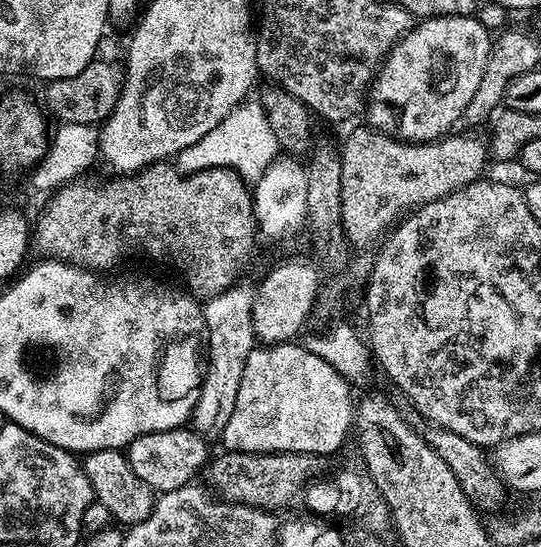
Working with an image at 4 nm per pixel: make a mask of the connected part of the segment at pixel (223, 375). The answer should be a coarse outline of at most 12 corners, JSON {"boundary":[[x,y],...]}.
{"boundary":[[254,289],[204,301],[207,368],[194,419],[232,419],[255,347]]}

